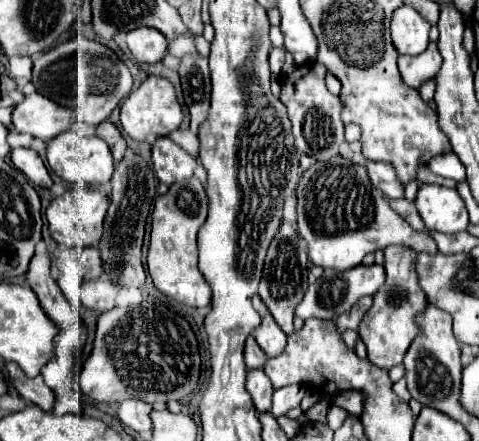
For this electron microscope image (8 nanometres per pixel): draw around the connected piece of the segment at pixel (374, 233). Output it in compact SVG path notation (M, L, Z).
M333 156L333 160L325 160L325 162L315 162L299 180L297 186L297 230L303 236L303 240L307 242L307 252L309 252L309 260L315 266L321 268L333 268L333 270L349 270L353 266L359 266L361 260L365 258L365 254L375 252L377 246L383 250L389 244L401 244L407 246L415 252L429 252L435 254L437 246L431 240L431 236L423 234L423 232L415 232L405 218L401 218L385 200L385 196L381 194L381 190L377 190L367 174L365 166L355 164L353 160L345 160L343 156Z

